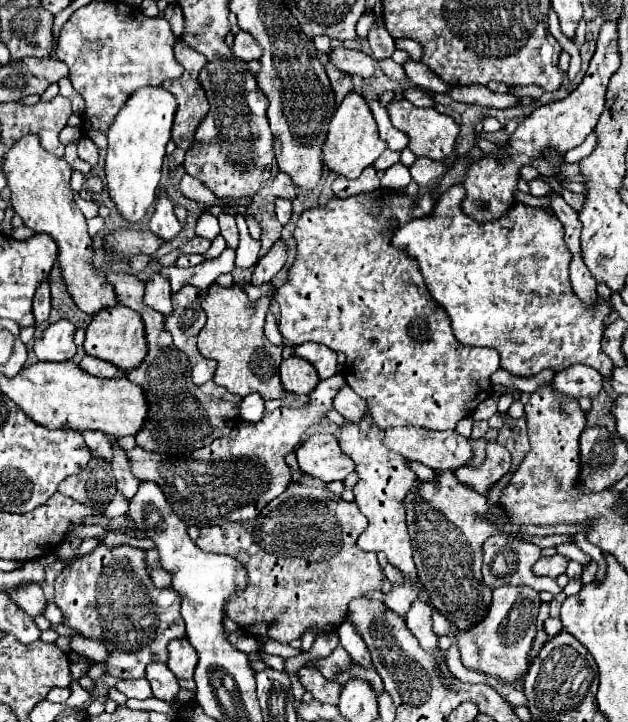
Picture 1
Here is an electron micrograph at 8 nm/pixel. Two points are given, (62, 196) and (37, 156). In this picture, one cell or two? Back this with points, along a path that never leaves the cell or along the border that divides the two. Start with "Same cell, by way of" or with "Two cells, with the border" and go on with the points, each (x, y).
Same cell, by way of (45, 175)

